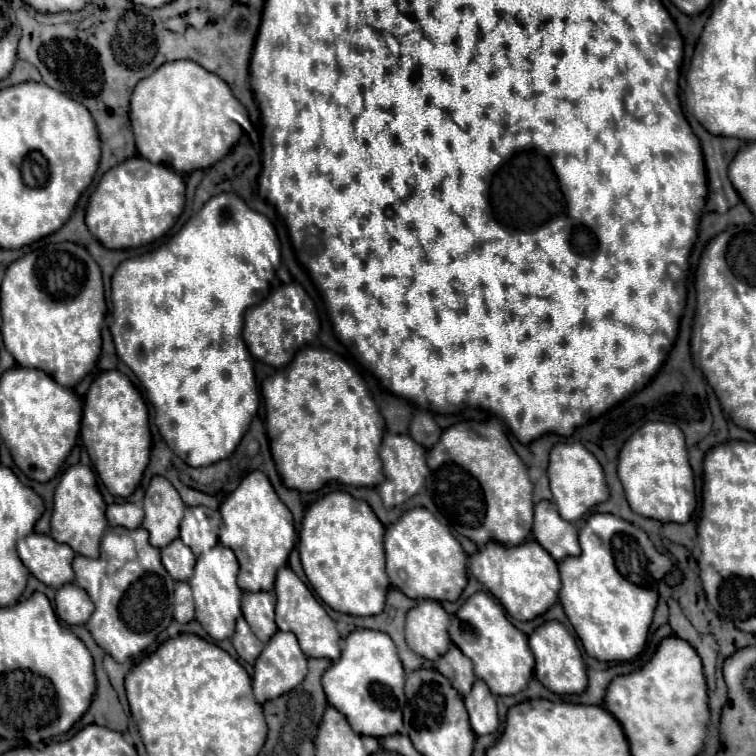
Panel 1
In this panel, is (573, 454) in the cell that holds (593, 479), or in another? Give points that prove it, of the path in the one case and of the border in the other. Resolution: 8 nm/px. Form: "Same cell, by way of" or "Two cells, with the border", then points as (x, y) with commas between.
Same cell, by way of (589, 459)

